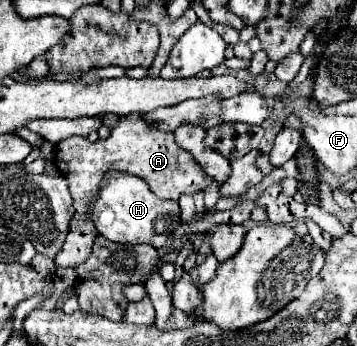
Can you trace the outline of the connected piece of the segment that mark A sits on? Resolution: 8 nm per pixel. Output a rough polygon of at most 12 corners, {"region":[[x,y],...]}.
{"region":[[122,117],[110,137],[64,139],[54,157],[76,207],[56,267],[98,233],[90,205],[108,171],[170,201],[212,183],[172,133]]}

